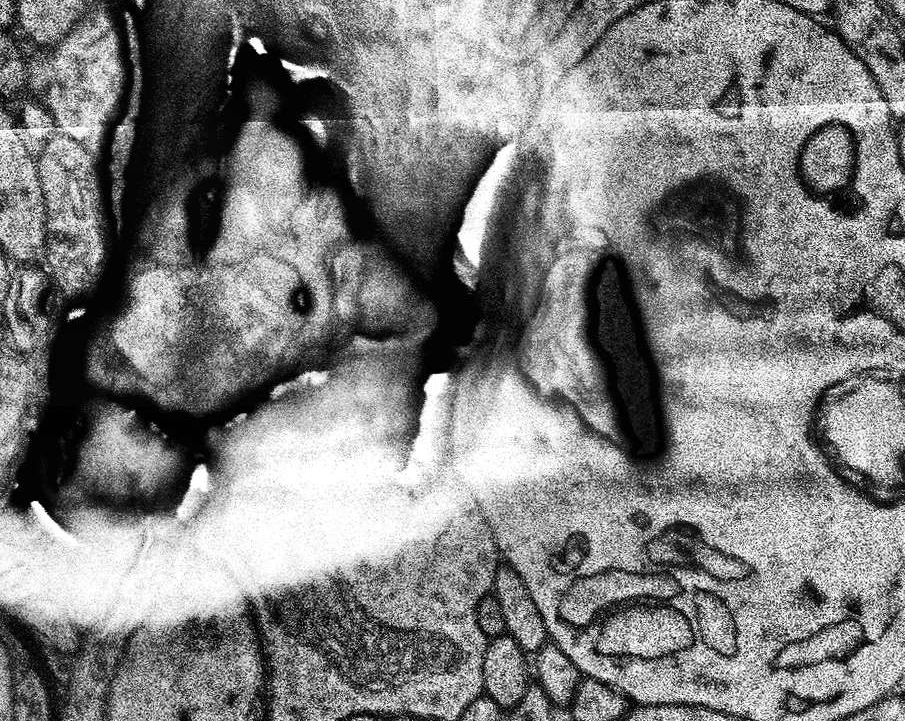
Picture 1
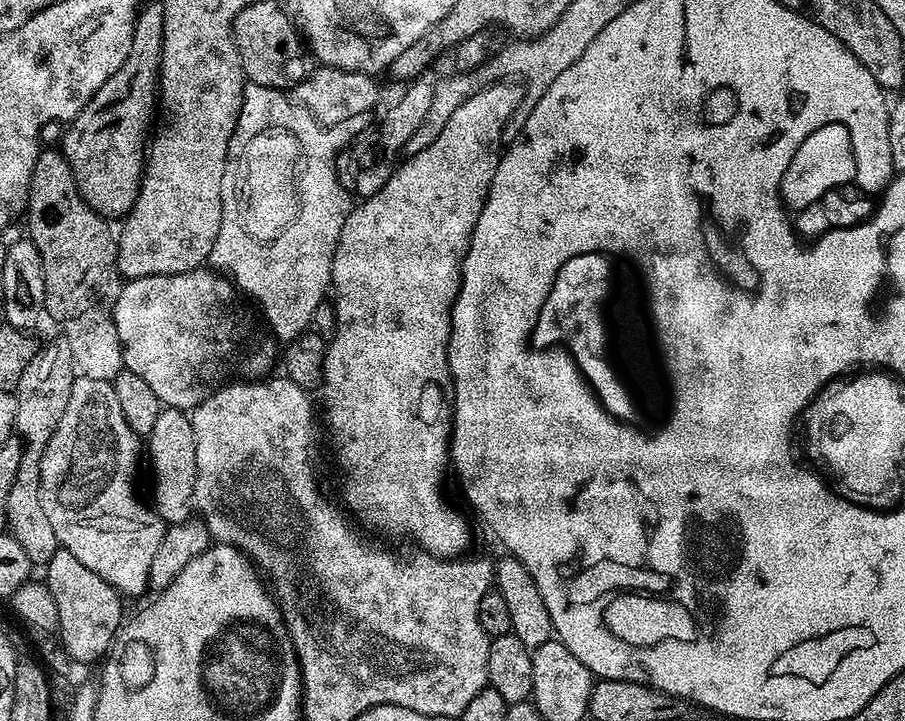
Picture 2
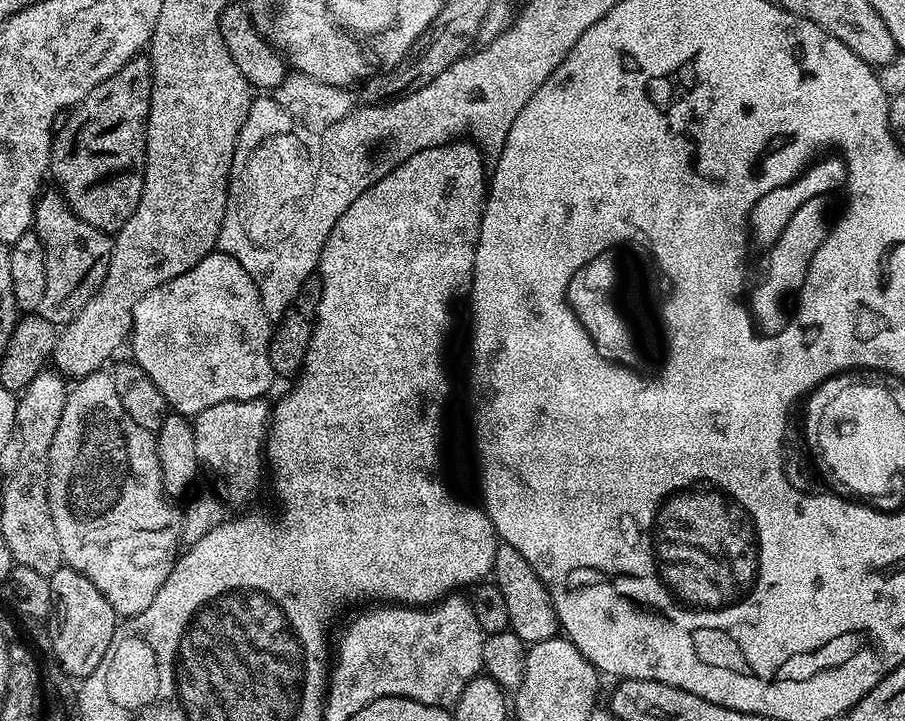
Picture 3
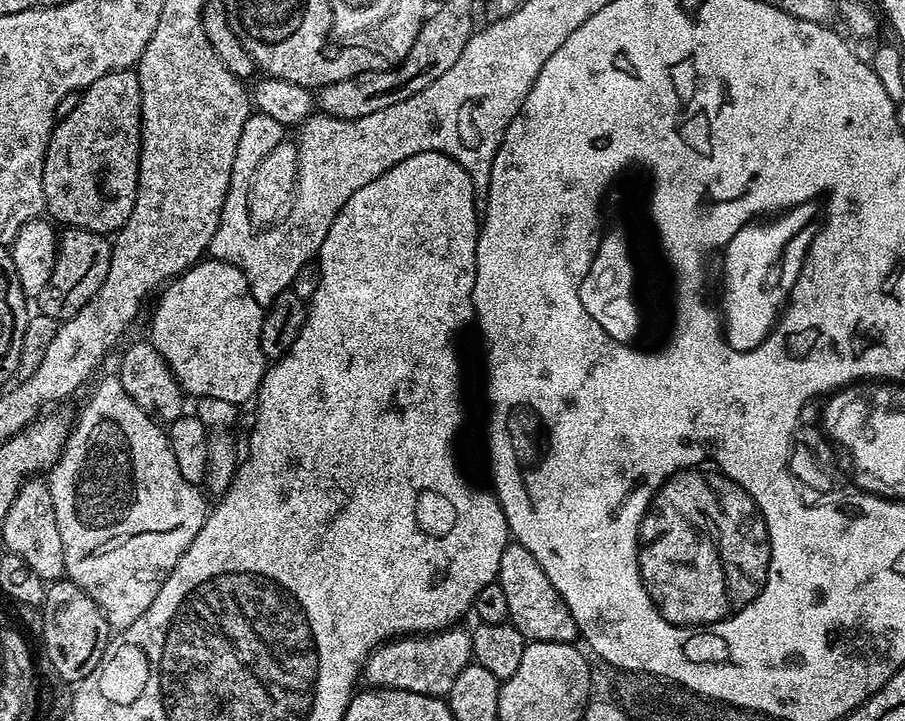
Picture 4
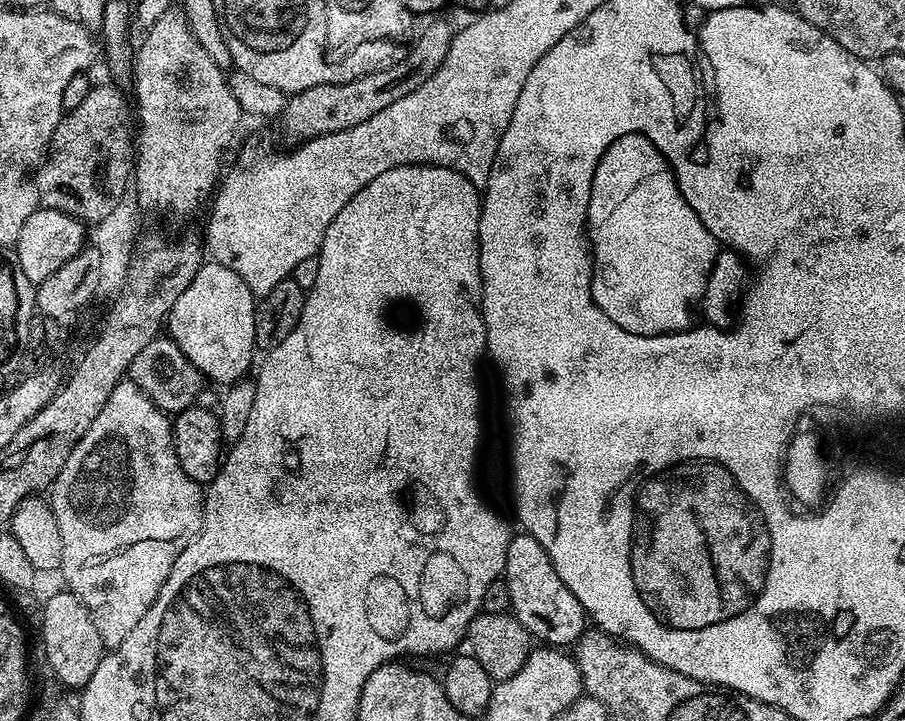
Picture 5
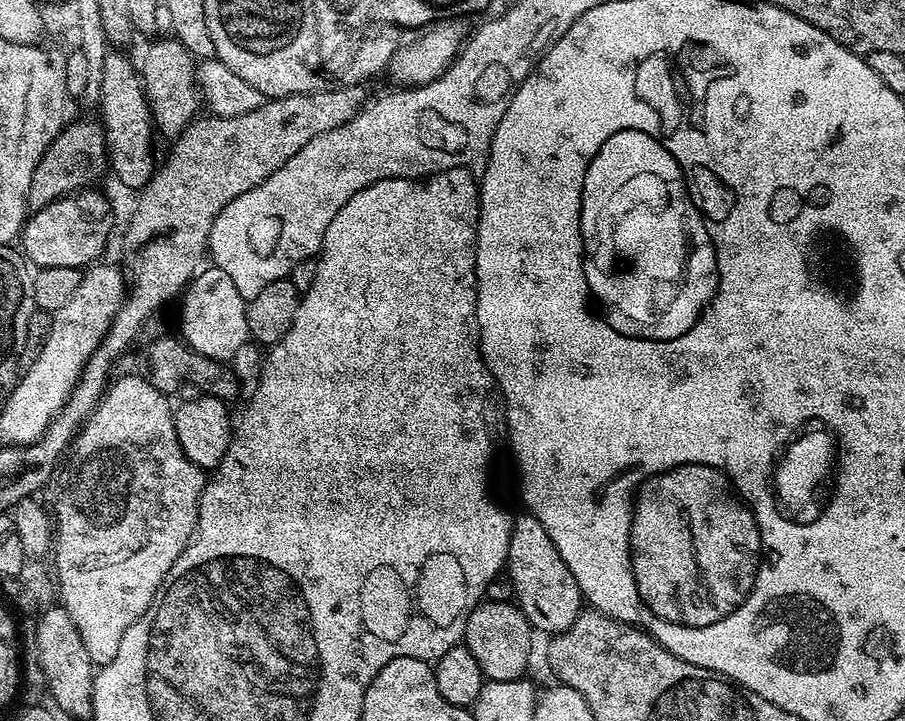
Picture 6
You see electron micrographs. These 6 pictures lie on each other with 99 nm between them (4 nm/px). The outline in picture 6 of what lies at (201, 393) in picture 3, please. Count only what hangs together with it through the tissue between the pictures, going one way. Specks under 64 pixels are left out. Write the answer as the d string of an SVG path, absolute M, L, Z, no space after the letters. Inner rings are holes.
M218 266L201 269L185 289L180 303L181 339L204 357L230 362L239 347L249 343L245 295L235 287L231 272Z

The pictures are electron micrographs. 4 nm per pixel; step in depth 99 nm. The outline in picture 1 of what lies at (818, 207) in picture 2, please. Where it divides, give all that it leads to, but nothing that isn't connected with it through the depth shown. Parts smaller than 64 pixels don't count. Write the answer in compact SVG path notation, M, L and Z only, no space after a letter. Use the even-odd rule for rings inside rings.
M828 120L828 124L820 124L820 128L812 128L804 136L800 156L796 156L796 176L800 176L800 184L804 184L804 192L812 200L828 204L840 216L860 216L864 212L864 196L856 192L856 172L860 172L860 140L856 140L856 132L844 120Z

